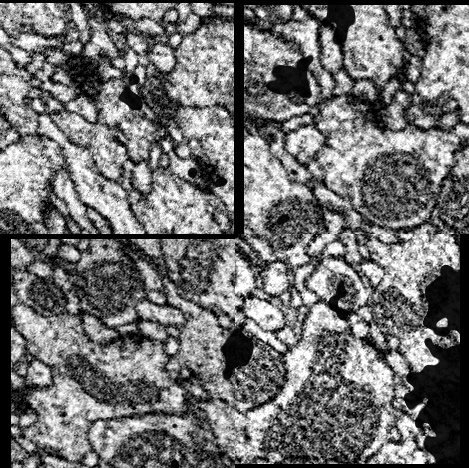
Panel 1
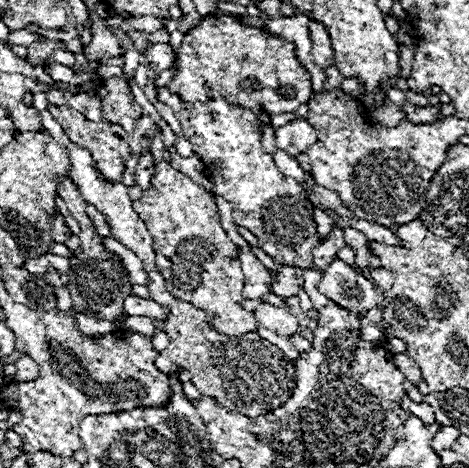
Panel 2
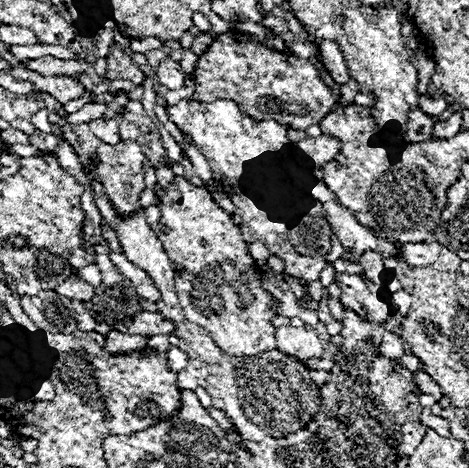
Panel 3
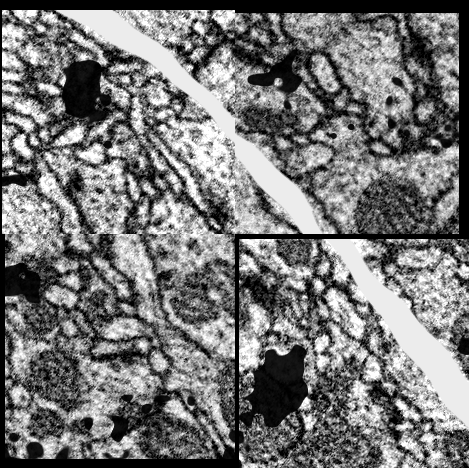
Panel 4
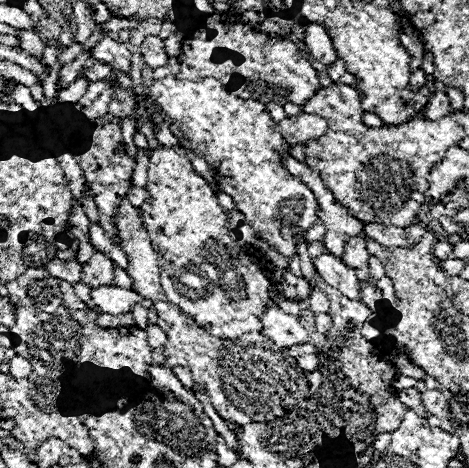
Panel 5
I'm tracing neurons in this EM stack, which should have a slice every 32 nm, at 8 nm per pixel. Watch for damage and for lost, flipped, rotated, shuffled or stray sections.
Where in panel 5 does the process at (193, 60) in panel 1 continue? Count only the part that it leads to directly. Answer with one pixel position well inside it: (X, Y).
(254, 67)

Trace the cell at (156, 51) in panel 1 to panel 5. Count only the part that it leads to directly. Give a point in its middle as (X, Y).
(154, 49)

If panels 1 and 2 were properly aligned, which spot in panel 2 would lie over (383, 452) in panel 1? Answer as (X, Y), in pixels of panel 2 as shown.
(393, 456)

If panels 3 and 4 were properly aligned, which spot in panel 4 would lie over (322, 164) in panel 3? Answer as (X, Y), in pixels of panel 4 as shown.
(311, 174)

